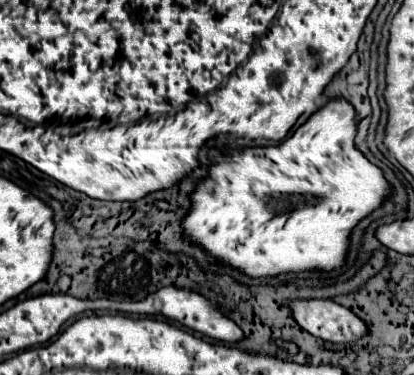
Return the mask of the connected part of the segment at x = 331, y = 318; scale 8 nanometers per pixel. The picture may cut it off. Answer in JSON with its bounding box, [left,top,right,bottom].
[293,301,369,343]

